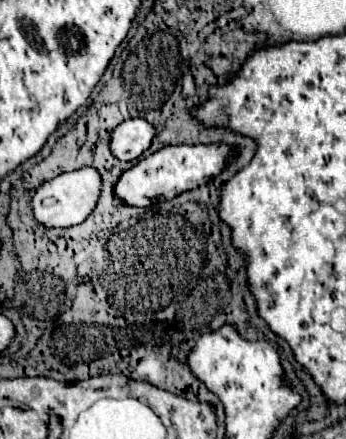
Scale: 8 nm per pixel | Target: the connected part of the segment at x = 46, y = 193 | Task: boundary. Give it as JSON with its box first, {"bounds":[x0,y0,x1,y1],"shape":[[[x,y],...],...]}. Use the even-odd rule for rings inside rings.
{"bounds":[33,168,101,228],"shape":[[[81,168],[73,172],[65,172],[45,184],[41,184],[33,198],[35,218],[47,228],[69,228],[87,220],[87,216],[95,210],[99,194],[101,194],[101,174],[95,168]]]}

